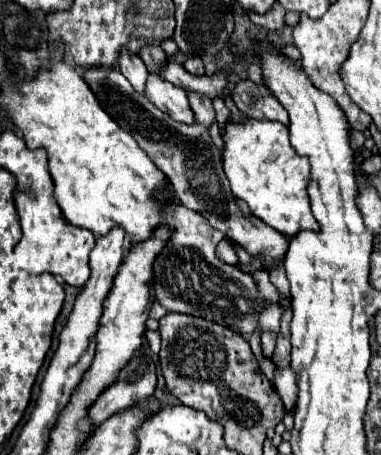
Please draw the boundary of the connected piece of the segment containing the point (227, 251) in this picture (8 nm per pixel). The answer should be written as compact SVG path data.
M224 238L224 240L222 240L218 246L216 246L216 250L218 250L218 256L220 256L220 260L226 260L228 264L234 264L234 262L238 262L236 244L234 244L232 240Z

